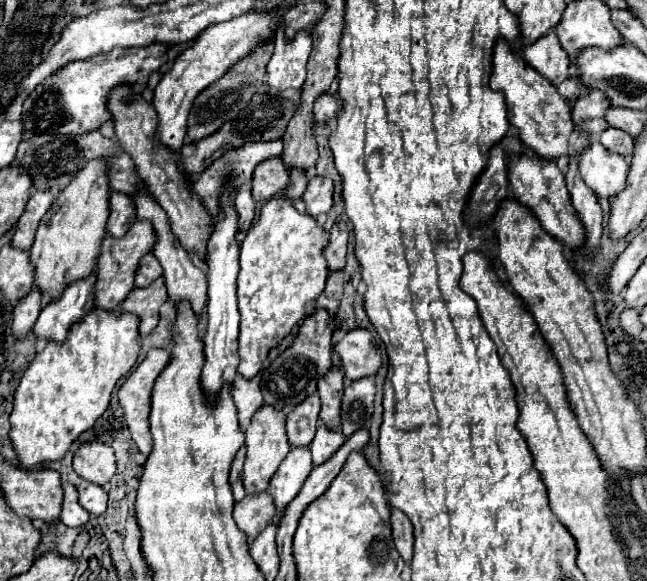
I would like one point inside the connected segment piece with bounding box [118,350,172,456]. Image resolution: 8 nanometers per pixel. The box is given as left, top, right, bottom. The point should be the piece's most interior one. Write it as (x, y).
(134, 396)

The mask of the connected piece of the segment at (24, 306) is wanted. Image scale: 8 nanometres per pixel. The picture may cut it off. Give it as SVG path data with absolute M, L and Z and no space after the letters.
M36 288L28 296L24 296L24 300L18 300L14 308L14 324L12 324L12 332L16 338L24 338L34 328L44 304L42 300L44 298L40 296L40 292L36 292Z

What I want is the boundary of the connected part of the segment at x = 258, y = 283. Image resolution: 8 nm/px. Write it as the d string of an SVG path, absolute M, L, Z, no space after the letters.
M284 196L262 206L258 222L240 246L238 308L240 308L240 364L238 374L254 378L268 362L268 352L304 318L306 304L326 286L328 266L322 256L330 236L310 214L300 214Z

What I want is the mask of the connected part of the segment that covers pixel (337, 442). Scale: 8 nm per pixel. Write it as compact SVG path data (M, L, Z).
M320 426L316 430L316 436L310 444L310 452L312 452L312 462L318 466L318 464L324 464L324 460L328 460L342 444L344 444L346 436L336 430L336 432L328 432L328 428Z

